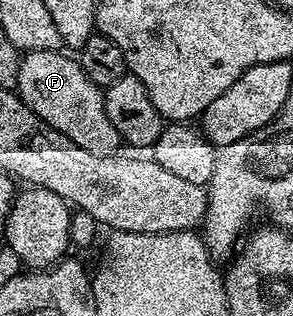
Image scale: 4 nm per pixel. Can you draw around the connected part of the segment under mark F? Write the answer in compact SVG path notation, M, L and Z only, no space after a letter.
M62 50L25 53L18 62L18 95L45 124L64 134L76 146L97 156L117 153L120 137L116 126L108 122L103 89L90 81L75 57L73 60L65 54L70 55Z

